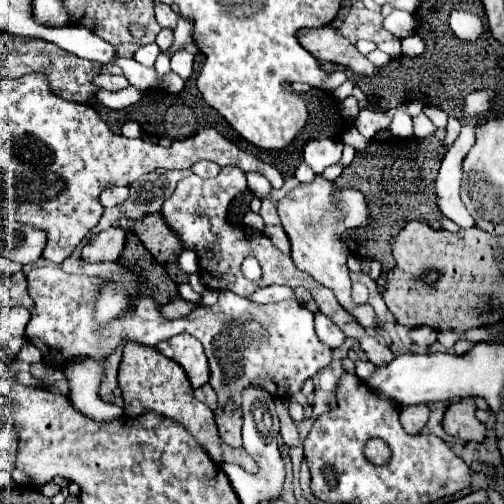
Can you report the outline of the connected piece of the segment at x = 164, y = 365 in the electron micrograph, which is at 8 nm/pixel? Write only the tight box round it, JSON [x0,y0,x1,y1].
[118,342,222,462]

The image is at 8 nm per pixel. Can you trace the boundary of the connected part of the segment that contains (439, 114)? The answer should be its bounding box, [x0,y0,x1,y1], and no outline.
[423,106,447,128]

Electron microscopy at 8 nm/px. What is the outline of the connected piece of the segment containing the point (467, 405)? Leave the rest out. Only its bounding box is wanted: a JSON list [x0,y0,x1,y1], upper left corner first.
[444,398,486,442]

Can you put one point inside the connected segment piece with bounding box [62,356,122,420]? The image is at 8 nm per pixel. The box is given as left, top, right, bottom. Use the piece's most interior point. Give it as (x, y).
(84, 377)

